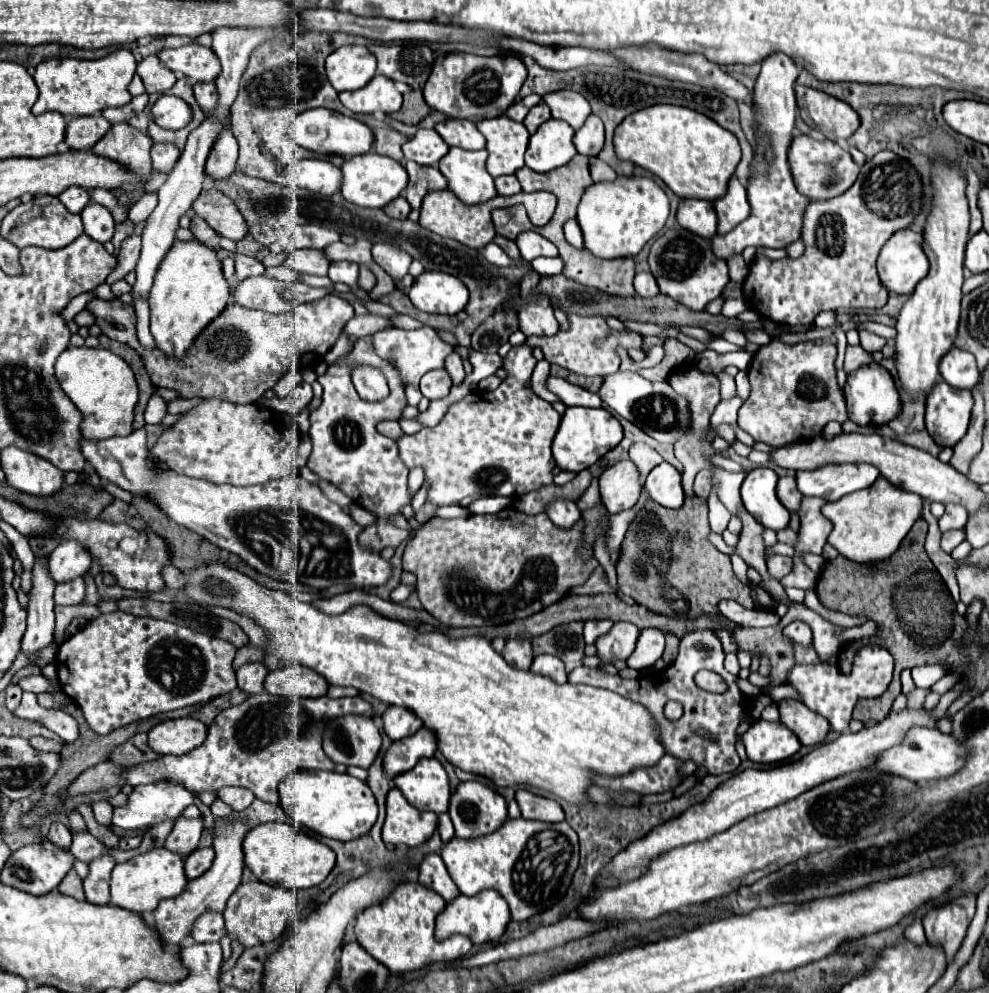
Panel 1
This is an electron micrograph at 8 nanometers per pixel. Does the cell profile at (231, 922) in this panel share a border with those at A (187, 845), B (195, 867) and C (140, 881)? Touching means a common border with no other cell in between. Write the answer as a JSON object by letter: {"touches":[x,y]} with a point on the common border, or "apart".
{"A":"apart","B":"apart","C":"apart"}

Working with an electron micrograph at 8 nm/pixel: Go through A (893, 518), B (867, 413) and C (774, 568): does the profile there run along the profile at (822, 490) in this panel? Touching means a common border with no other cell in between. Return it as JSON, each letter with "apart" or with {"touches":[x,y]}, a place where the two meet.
{"A":{"touches":[855,492]},"B":"apart","C":"apart"}

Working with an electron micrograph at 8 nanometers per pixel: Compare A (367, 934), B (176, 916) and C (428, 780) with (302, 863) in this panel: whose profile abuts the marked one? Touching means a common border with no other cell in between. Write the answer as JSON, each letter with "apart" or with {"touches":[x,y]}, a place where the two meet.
{"A":"apart","B":{"touches":[242,848]},"C":"apart"}

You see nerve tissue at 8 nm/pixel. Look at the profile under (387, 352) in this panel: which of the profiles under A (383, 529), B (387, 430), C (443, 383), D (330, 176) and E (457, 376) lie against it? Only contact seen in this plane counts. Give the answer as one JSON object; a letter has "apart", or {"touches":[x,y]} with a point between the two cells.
{"A":{"touches":[391,364]},"B":"apart","C":{"touches":[422,376]},"D":"apart","E":{"touches":[446,357]}}

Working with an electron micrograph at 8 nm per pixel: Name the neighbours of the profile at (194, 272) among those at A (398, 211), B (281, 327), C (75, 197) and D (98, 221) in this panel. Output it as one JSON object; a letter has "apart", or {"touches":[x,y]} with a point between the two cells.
{"A":"apart","B":{"touches":[194,338]},"C":"apart","D":"apart"}

